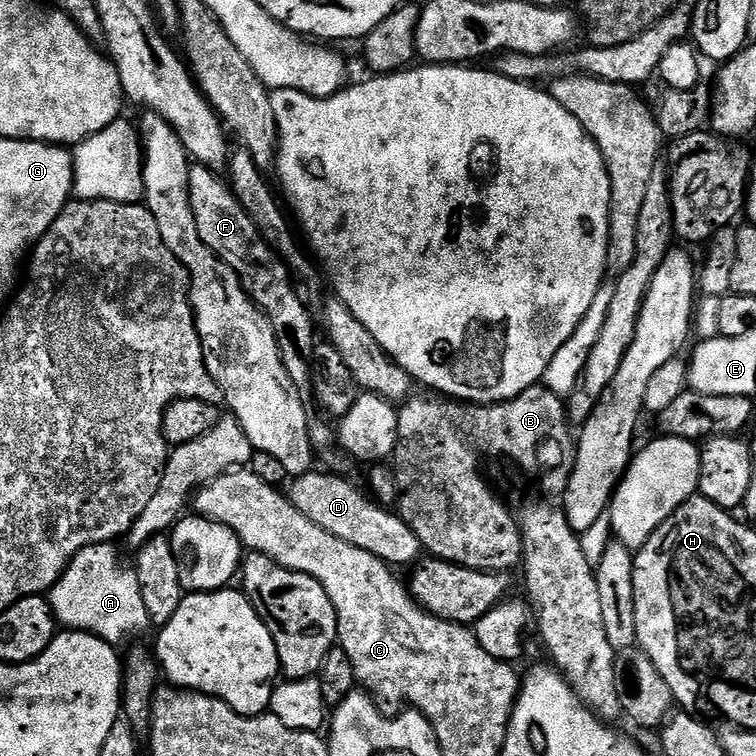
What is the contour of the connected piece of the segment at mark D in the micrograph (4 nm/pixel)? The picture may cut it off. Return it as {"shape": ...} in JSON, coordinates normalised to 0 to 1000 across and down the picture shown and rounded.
{"shape":[[[414,622],[385,636],[386,646],[381,648],[381,657],[386,668],[417,694],[455,717],[463,717],[466,722],[495,733],[517,750],[528,751],[534,746],[542,749],[552,745],[560,725],[542,696],[525,679],[503,672],[505,669],[493,660],[487,661],[459,635],[459,631],[446,626]]]}

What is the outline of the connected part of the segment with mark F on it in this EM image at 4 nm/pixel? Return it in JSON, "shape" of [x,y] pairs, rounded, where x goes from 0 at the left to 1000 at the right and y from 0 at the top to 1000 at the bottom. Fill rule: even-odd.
{"shape":[[[261,216],[254,217],[251,237],[257,294],[262,294],[262,310],[267,315],[267,320],[272,320],[272,325],[278,325],[282,336],[294,347],[299,347],[299,352],[304,352],[304,357],[310,357],[317,364],[317,370],[329,392],[333,393],[333,398],[344,406],[362,437],[368,463],[373,468],[373,484],[378,484],[378,495],[384,495],[389,511],[398,521],[406,520],[413,513],[415,496],[413,470],[421,454],[421,446],[418,446],[421,429],[419,425],[418,429],[413,425],[414,409],[409,407],[406,396],[399,390],[392,372],[386,369],[386,361],[377,353],[374,344],[369,343],[360,332],[358,325],[344,313],[341,299],[336,299],[331,283],[325,283],[325,278],[320,278],[320,267],[315,267],[315,262],[307,255],[306,242],[292,229],[280,228],[272,220]]]}

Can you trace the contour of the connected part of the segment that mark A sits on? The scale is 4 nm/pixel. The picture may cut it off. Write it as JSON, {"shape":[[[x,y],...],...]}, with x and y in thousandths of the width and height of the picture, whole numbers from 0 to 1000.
{"shape":[[[152,718],[126,720],[110,725],[90,746],[90,753],[79,762],[79,769],[69,776],[66,798],[69,811],[86,832],[103,836],[119,836],[124,841],[149,854],[160,854],[173,841],[180,841],[198,821],[193,812],[193,796],[188,796],[188,775],[183,775],[183,765],[173,745],[164,746]]]}

